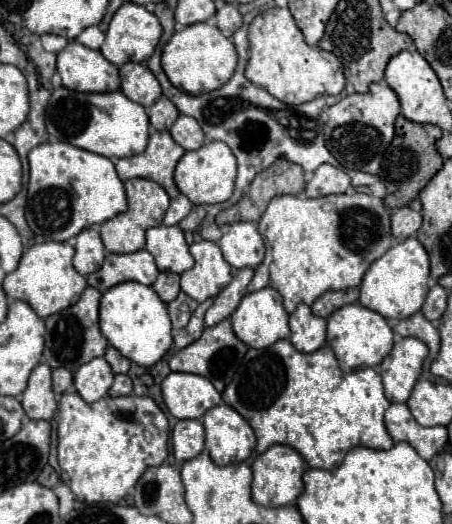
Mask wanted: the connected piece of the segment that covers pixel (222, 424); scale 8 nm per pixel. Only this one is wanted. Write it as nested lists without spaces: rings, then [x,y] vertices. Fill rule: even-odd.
[[[221,403],[203,417],[205,447],[217,465],[247,461],[255,449],[255,433],[229,405]]]

